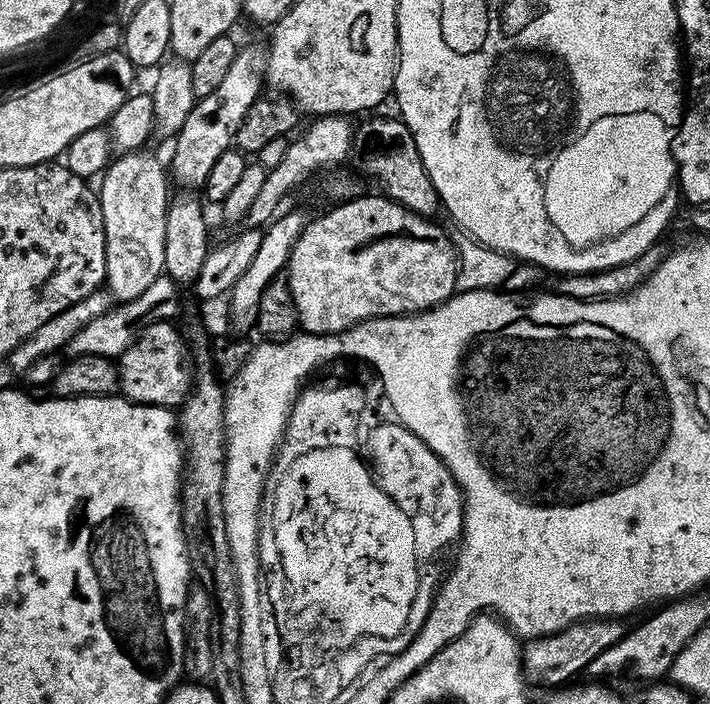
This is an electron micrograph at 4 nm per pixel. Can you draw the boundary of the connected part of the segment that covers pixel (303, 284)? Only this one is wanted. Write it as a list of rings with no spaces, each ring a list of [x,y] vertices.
[[[365,194],[337,203],[329,212],[321,214],[317,220],[309,219],[304,229],[300,232],[298,242],[294,242],[292,253],[288,259],[286,275],[289,280],[289,288],[293,292],[294,306],[297,310],[299,327],[305,333],[313,336],[335,336],[338,332],[344,332],[347,328],[353,328],[356,324],[362,324],[366,320],[376,320],[380,316],[415,316],[418,312],[426,312],[429,308],[436,308],[439,304],[449,300],[457,291],[456,271],[457,257],[456,247],[447,231],[439,228],[435,219],[427,216],[419,216],[417,212],[411,212],[401,204],[395,204],[383,194]]]

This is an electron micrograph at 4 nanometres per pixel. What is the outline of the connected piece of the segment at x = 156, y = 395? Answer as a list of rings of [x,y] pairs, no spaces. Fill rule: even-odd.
[[[171,323],[155,324],[118,358],[120,386],[123,395],[135,404],[157,404],[160,408],[175,409],[183,405],[192,391],[194,360],[185,337],[172,329]]]

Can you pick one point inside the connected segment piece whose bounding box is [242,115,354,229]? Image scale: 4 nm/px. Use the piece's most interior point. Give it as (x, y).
(327, 143)

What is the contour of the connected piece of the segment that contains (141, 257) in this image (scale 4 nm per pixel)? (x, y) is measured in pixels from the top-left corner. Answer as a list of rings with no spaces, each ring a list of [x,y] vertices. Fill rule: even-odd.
[[[133,150],[115,157],[101,175],[98,195],[106,234],[105,285],[119,303],[138,298],[163,275],[166,213],[170,180],[165,165],[148,150]]]

